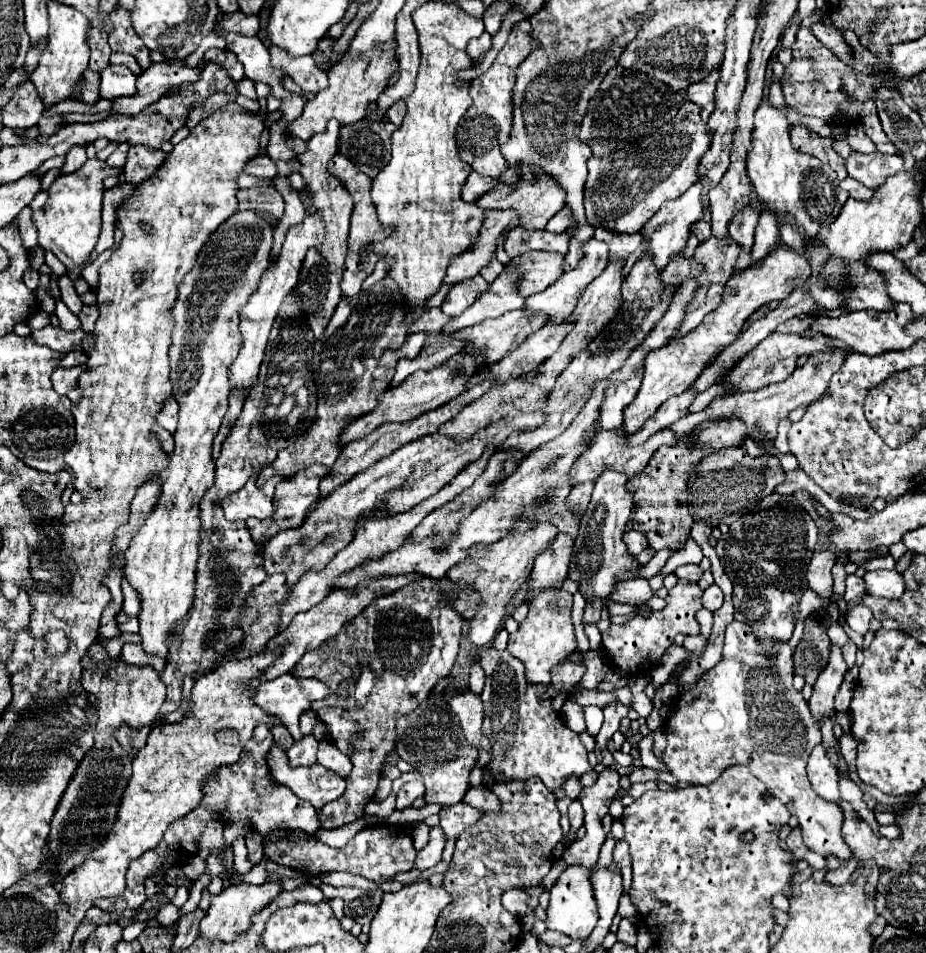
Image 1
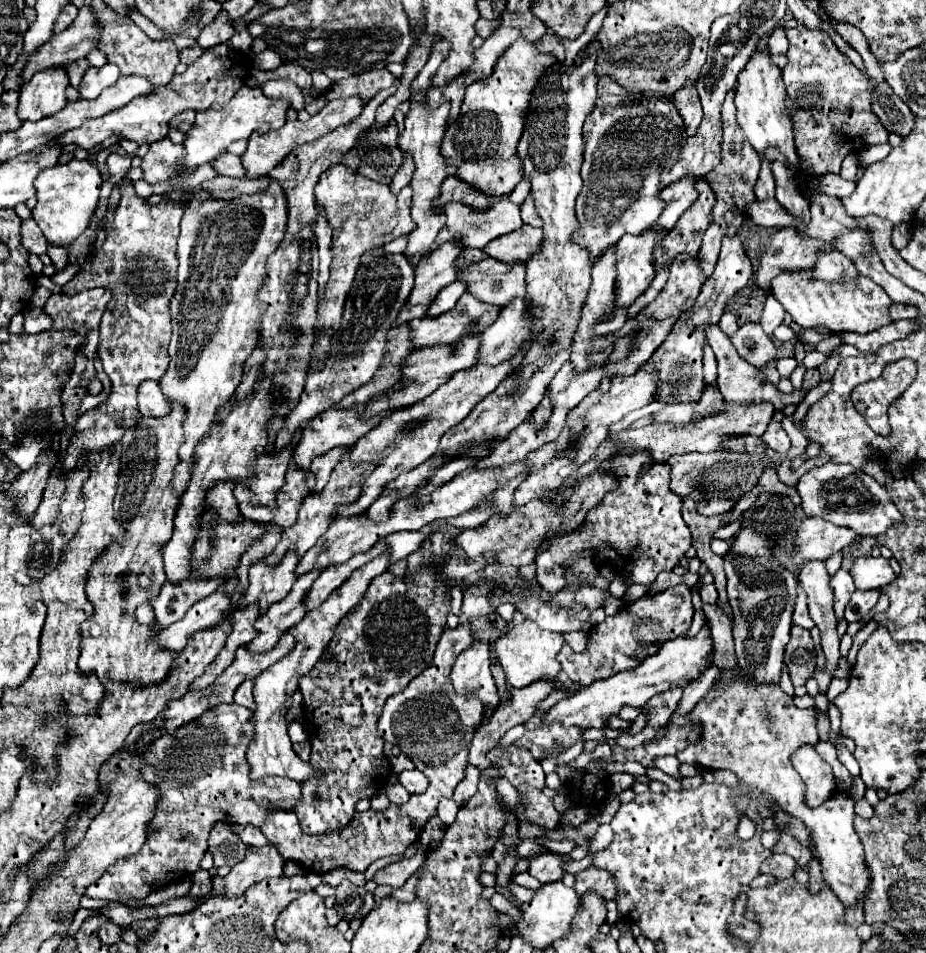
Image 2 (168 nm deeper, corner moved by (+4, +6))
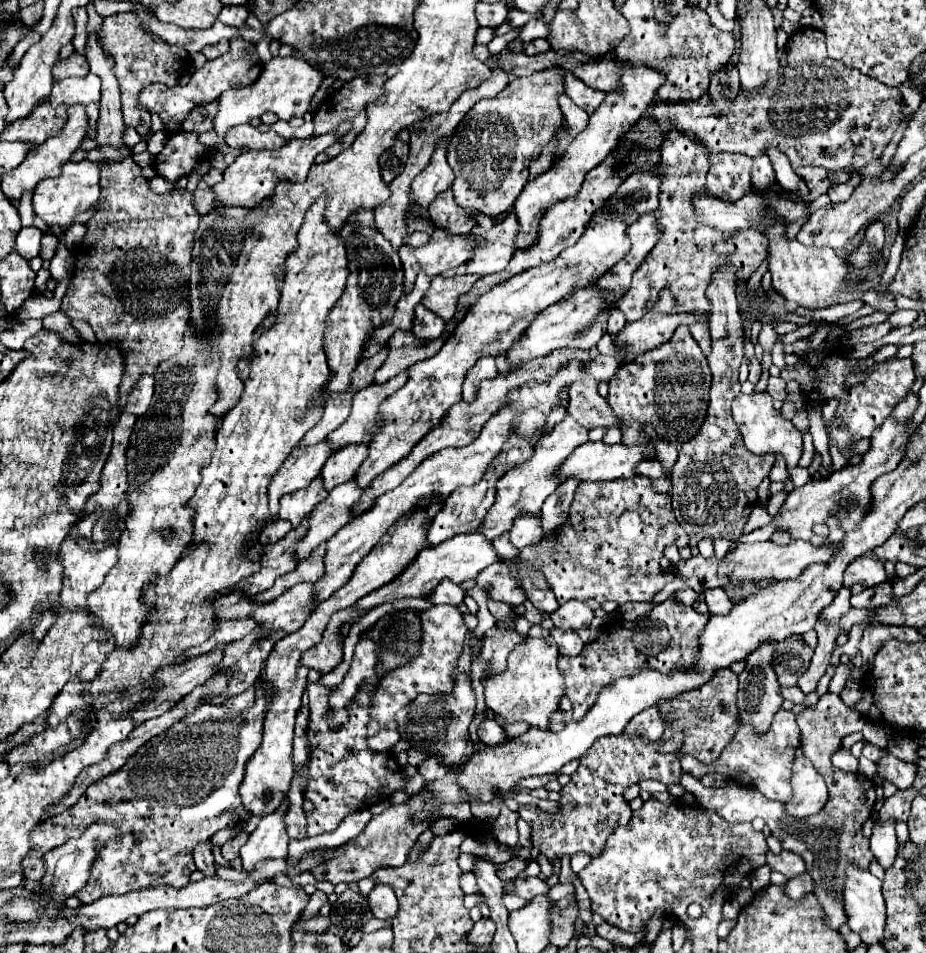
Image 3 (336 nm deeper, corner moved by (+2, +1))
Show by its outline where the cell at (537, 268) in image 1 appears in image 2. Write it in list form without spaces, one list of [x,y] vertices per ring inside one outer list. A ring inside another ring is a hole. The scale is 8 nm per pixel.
[[[486,259],[474,263],[458,273],[458,279],[470,281],[470,293],[480,301],[506,305],[512,297],[526,297],[526,265],[524,263],[502,263],[496,259]]]

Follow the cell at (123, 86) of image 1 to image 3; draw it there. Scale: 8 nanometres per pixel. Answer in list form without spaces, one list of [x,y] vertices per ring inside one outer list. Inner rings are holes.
[[[88,74],[84,78],[64,78],[54,84],[50,94],[50,104],[56,108],[60,104],[90,104],[100,100],[100,78]]]

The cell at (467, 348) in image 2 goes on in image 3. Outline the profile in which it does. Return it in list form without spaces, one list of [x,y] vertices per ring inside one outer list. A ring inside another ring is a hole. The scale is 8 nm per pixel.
[[[402,372],[396,378],[388,380],[386,384],[372,384],[364,390],[360,390],[360,394],[356,394],[356,398],[352,400],[352,414],[348,416],[348,422],[344,422],[342,426],[338,426],[332,434],[328,434],[326,442],[330,444],[332,450],[340,450],[348,444],[368,444],[370,436],[368,432],[376,432],[376,410],[380,406],[380,402],[384,402],[384,398],[392,396],[396,390],[400,390],[400,386],[404,386],[404,382],[408,380],[408,374]]]

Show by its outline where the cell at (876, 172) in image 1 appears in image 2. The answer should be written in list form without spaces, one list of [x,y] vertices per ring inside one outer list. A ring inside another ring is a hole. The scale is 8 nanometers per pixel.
[[[848,153],[846,157],[844,157],[844,161],[842,161],[842,171],[840,171],[840,175],[844,177],[844,179],[850,179],[850,181],[856,181],[856,173],[858,173],[858,161],[856,161],[856,153]]]

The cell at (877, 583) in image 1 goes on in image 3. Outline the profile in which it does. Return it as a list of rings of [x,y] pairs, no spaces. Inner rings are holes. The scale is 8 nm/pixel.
[[[860,556],[856,558],[848,570],[844,572],[844,586],[852,594],[860,594],[870,586],[876,586],[886,580],[884,562],[880,562],[874,556]]]

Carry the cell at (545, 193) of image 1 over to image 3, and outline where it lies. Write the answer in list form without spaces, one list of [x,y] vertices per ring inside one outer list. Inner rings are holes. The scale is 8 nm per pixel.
[[[440,228],[434,230],[430,236],[428,246],[422,248],[412,248],[412,246],[402,246],[398,250],[402,266],[404,266],[404,292],[410,292],[416,276],[420,270],[424,270],[430,278],[442,274],[444,270],[456,268],[464,262],[470,260],[470,248],[482,242],[482,238],[474,240],[470,236],[456,236],[456,238],[446,238]]]

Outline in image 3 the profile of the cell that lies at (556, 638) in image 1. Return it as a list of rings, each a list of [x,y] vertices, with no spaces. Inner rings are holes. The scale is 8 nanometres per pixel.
[[[526,638],[524,644],[520,644],[516,650],[508,656],[508,668],[502,674],[494,674],[490,680],[486,680],[484,686],[486,696],[486,708],[500,718],[500,724],[508,722],[526,722],[528,726],[536,726],[540,730],[548,730],[550,716],[558,710],[558,702],[564,696],[564,676],[558,670],[558,646],[554,638]]]

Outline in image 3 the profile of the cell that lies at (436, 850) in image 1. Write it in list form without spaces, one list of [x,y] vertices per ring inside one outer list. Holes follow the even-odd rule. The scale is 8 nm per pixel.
[[[374,886],[374,890],[368,894],[368,904],[374,918],[380,918],[380,920],[388,920],[396,916],[396,910],[398,910],[396,896],[388,886]]]

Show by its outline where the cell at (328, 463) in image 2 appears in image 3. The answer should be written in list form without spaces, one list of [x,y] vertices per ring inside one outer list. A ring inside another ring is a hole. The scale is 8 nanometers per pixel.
[[[352,444],[352,446],[346,446],[344,450],[334,452],[322,470],[324,488],[332,490],[334,486],[354,478],[358,468],[362,466],[362,462],[366,458],[368,458],[368,446],[366,444]]]

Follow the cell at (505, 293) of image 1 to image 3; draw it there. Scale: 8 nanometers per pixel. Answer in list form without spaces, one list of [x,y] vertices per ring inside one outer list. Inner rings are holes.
[[[396,332],[388,342],[388,358],[386,362],[376,370],[376,378],[374,384],[384,384],[390,378],[398,376],[400,372],[404,372],[406,368],[414,366],[416,362],[422,362],[426,358],[432,358],[440,346],[444,344],[444,336],[436,338],[436,340],[418,340],[412,332]]]

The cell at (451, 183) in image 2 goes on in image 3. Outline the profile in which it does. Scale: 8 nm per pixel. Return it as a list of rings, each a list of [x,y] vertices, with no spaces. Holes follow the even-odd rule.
[[[452,190],[440,192],[428,206],[430,218],[436,222],[438,228],[444,228],[448,236],[458,236],[458,234],[468,234],[476,222],[468,218],[468,210],[456,206]]]

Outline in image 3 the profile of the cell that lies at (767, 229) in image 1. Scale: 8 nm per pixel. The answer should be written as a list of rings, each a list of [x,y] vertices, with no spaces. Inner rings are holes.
[[[762,152],[760,156],[756,156],[752,160],[754,160],[754,164],[752,164],[752,184],[754,184],[756,190],[766,190],[774,182],[772,164],[770,164],[766,152]]]

